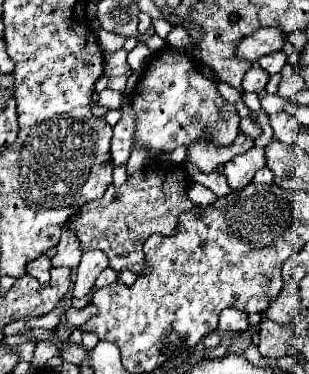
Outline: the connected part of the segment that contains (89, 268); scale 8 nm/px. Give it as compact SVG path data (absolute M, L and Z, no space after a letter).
M99 249L85 251L83 259L81 259L81 265L77 269L77 279L75 279L73 295L75 297L85 297L89 293L89 289L93 287L95 279L107 267L109 267L109 259L107 259L107 255L103 251L99 251Z

